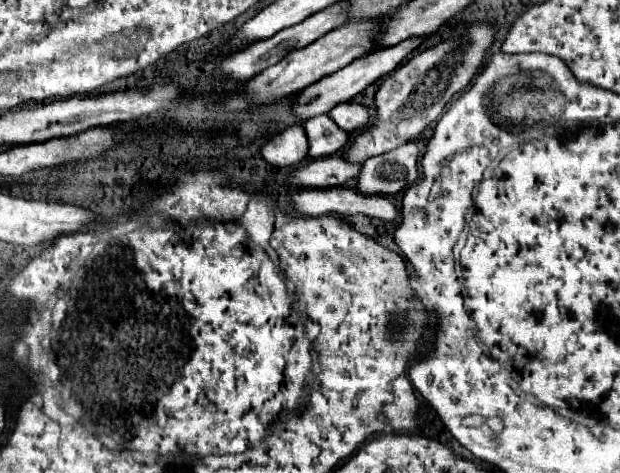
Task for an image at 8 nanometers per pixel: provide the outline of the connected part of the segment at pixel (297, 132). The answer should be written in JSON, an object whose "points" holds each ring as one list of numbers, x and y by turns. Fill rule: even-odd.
{"points":[[292,125,278,135,274,135,264,147,262,157,276,167,288,167,304,161,308,157,308,137,302,125]]}

